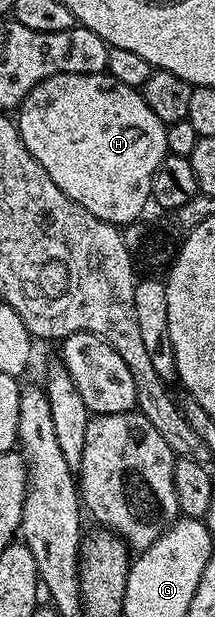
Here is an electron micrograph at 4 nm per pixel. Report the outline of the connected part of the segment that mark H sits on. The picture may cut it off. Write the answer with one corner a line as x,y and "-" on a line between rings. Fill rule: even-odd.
106,71
53,75
29,91
17,110
17,124
29,155
45,167
49,179
69,199
110,225
126,227
140,220
143,208
151,201
153,175
168,155
167,126
153,115
140,90
117,83

